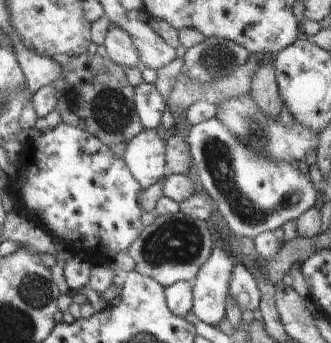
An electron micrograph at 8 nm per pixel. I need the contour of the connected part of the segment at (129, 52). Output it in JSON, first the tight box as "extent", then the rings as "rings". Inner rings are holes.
{"extent":[104,25,143,68],"rings":[[[109,25],[104,45],[107,56],[117,63],[121,68],[137,67],[143,68],[139,60],[139,53],[127,32],[119,27]]]}

